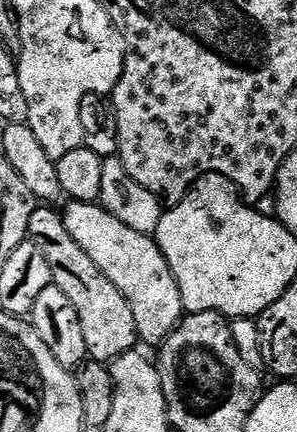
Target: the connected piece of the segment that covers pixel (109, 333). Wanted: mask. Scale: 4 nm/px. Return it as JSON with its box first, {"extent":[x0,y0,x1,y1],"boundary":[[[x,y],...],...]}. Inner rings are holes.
{"extent":[29,205,139,365],"boundary":[[[50,205],[35,206],[29,238],[36,245],[40,245],[40,249],[44,249],[44,257],[48,257],[48,265],[54,278],[53,286],[64,289],[68,301],[76,305],[87,356],[95,363],[109,365],[139,346],[132,305],[128,305],[124,293],[120,293],[120,289],[116,289],[116,285],[112,285],[112,281],[108,281],[108,277],[104,277],[104,273],[96,269],[96,261],[92,261],[92,257],[88,257],[88,253],[84,253],[84,249],[80,249],[76,241],[72,241],[72,233],[68,233],[62,215],[54,212],[54,209]]]}

